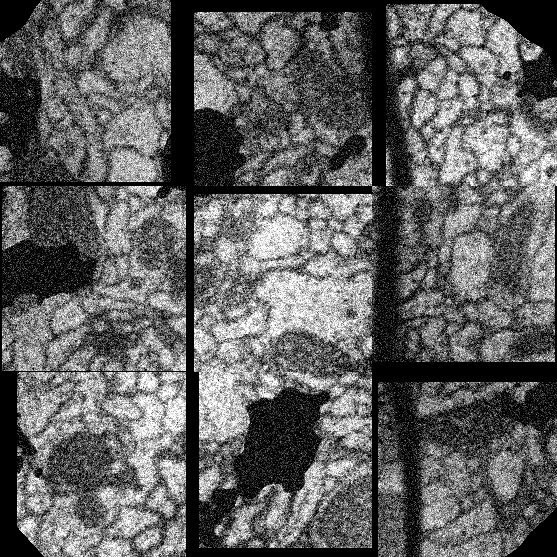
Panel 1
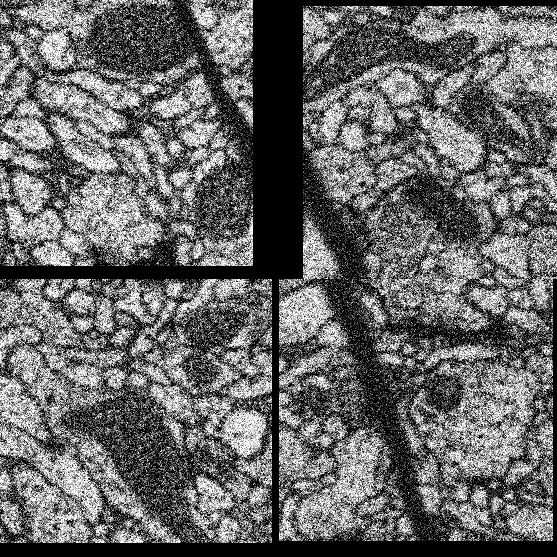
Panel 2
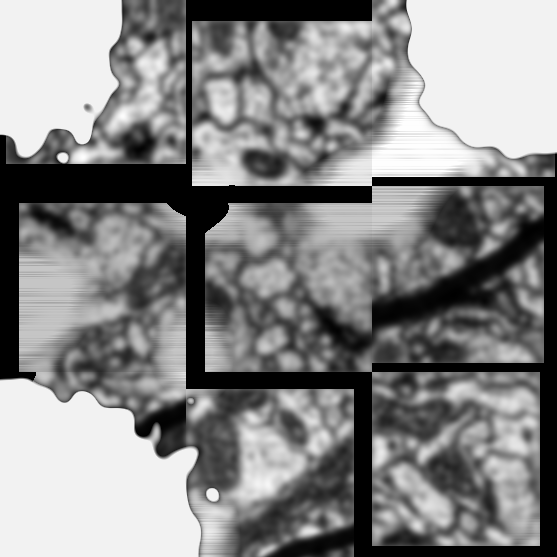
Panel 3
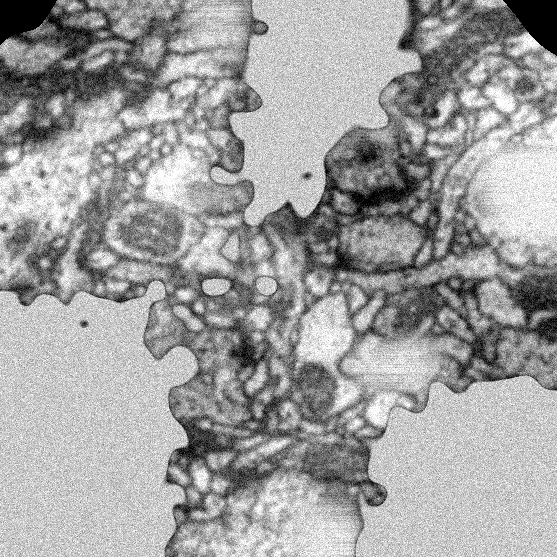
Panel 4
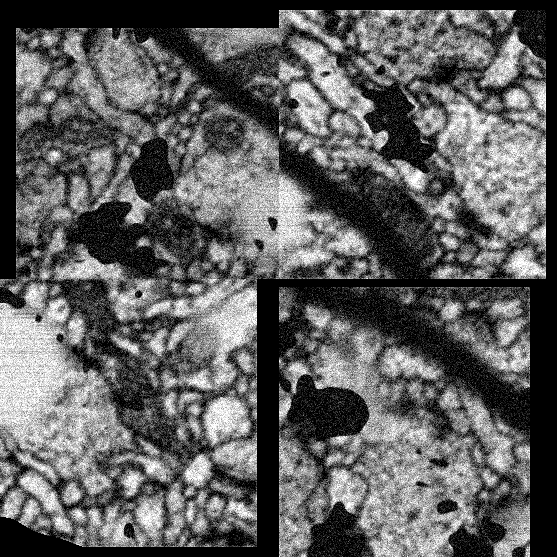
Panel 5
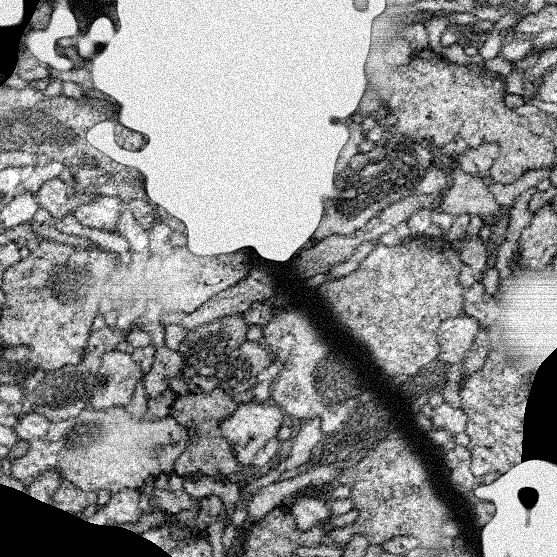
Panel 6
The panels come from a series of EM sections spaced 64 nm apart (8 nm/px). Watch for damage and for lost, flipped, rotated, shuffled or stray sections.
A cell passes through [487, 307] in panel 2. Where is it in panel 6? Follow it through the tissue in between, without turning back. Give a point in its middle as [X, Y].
[103, 211]

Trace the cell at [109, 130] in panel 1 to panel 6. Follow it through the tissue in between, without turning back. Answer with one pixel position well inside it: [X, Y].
[208, 456]

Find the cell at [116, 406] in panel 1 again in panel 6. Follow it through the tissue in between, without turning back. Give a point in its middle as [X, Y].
[444, 417]

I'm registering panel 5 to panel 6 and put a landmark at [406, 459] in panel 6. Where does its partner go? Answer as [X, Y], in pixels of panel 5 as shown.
[76, 395]

